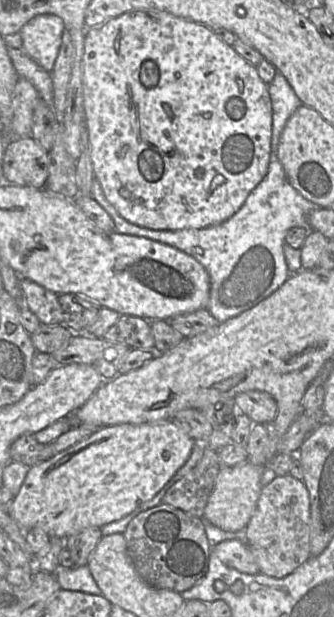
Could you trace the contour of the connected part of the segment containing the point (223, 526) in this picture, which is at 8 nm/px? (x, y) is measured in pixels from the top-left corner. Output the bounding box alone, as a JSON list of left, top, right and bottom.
[203,461,263,532]

